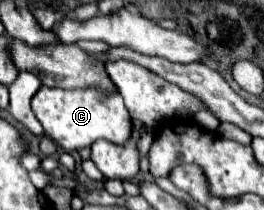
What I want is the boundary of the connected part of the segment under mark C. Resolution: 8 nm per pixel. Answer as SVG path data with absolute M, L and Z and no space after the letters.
M42 86L32 98L32 112L44 126L44 134L52 138L66 152L90 148L96 140L104 138L112 144L124 146L132 136L132 118L118 94L104 94L98 88L62 90Z

